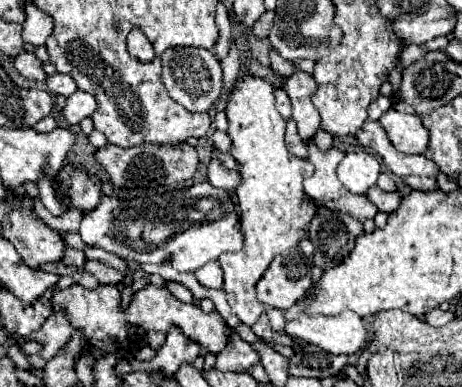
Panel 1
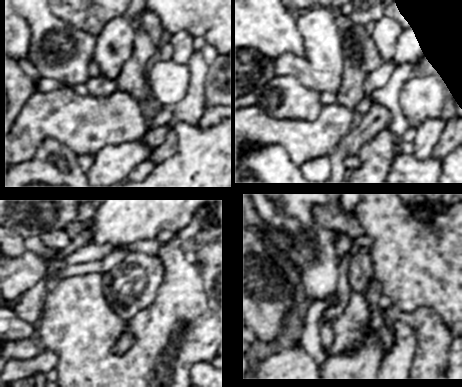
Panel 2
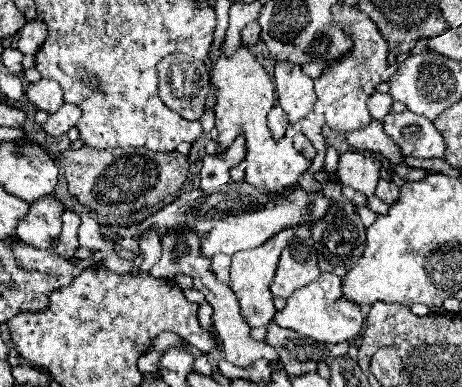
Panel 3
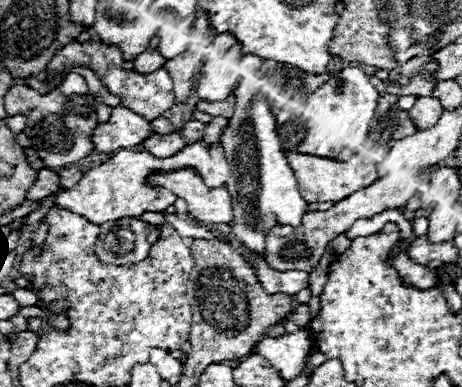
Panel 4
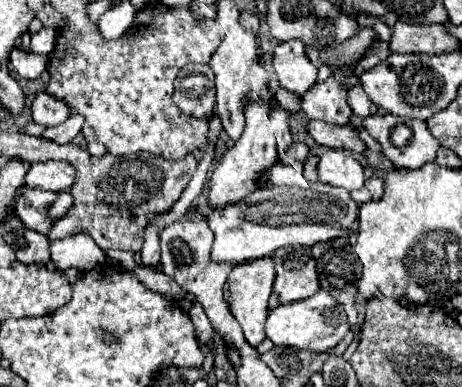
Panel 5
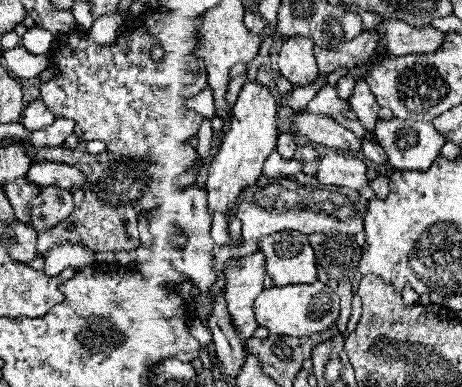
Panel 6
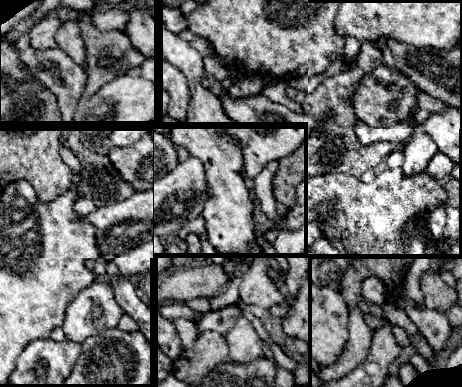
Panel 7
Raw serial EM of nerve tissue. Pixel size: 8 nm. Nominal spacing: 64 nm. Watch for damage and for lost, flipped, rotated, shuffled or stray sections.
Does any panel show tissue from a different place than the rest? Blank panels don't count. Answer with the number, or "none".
none

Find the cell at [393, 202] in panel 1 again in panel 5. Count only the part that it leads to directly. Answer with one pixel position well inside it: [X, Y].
[375, 185]

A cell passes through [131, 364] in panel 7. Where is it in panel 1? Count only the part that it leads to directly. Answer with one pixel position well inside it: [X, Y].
[435, 81]

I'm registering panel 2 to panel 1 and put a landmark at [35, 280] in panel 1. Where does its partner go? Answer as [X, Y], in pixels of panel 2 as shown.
[399, 331]

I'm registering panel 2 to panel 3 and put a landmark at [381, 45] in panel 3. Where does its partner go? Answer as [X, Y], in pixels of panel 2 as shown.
[33, 103]

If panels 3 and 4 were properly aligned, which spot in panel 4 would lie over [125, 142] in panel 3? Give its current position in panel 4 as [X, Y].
[182, 297]

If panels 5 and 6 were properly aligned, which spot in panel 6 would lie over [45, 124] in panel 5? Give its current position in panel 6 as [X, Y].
[40, 124]

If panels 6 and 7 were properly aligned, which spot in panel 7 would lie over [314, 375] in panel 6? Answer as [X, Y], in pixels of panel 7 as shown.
[68, 60]

